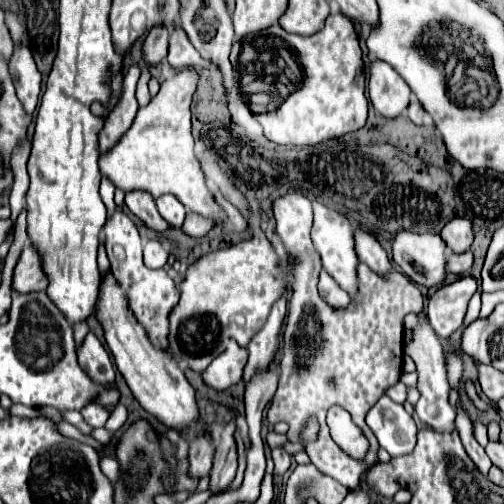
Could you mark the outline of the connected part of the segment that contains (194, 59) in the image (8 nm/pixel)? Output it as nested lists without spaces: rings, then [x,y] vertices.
[[[178,26],[176,32],[170,36],[170,52],[168,52],[168,62],[172,68],[182,68],[186,64],[200,64],[200,54],[196,48],[188,42],[188,36],[182,32]]]

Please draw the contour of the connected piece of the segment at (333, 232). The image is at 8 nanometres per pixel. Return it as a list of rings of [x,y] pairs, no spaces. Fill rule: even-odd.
[[[314,204],[314,226],[312,226],[312,240],[316,250],[322,256],[324,270],[354,298],[358,294],[358,254],[354,248],[354,228],[350,226],[348,218],[324,208],[322,204]]]

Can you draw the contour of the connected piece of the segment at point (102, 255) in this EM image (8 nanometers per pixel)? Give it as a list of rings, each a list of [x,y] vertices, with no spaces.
[[[104,239],[100,240],[99,248],[98,248],[98,256],[97,256],[98,268],[101,276],[101,280],[103,279],[104,275],[110,268],[110,262],[108,260],[106,249],[104,246]]]

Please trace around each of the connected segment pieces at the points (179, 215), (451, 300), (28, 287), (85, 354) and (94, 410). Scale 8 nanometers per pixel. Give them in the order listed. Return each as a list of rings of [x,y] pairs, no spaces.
[[[164,194],[160,198],[156,198],[156,206],[160,216],[172,226],[172,228],[180,228],[186,216],[186,208],[172,196],[172,194]]]
[[[464,276],[454,284],[446,284],[436,290],[436,294],[428,302],[426,312],[430,326],[440,338],[450,338],[452,332],[456,332],[464,324],[468,302],[476,290],[478,284],[470,276]]]
[[[26,244],[22,256],[14,268],[14,290],[18,292],[36,292],[48,288],[48,276],[42,270],[42,254],[34,244]]]
[[[88,332],[84,342],[78,348],[78,362],[84,368],[84,372],[96,382],[112,382],[114,380],[114,364],[110,360],[110,354],[104,350],[102,342],[96,338],[94,332]]]
[[[92,402],[92,404],[84,406],[82,416],[84,416],[84,420],[86,420],[92,428],[104,428],[106,420],[110,418],[110,410],[108,410],[104,404]]]

